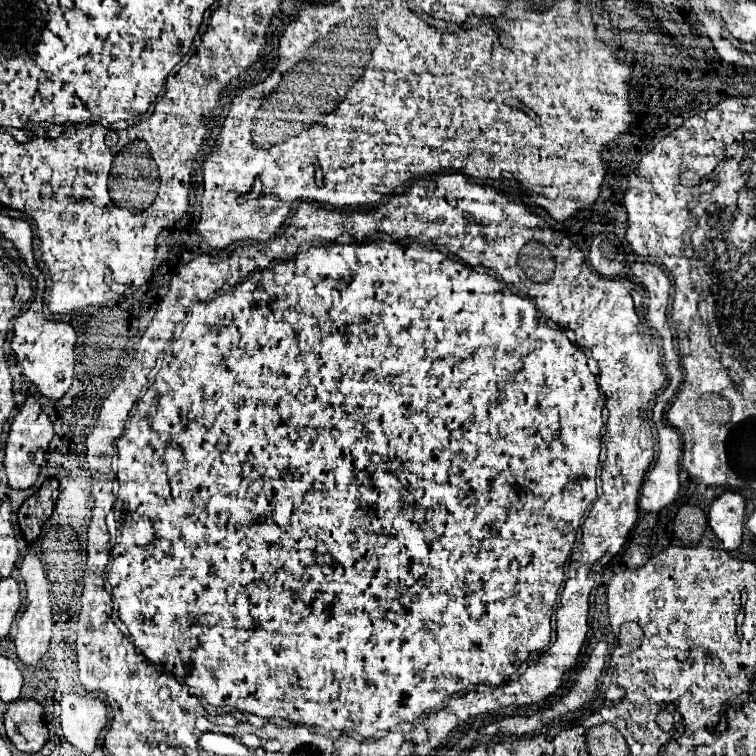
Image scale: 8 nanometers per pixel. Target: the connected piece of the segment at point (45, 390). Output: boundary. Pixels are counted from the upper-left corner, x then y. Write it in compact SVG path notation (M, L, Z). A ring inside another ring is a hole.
M35 299L28 311L15 320L11 348L17 356L17 360L21 362L23 374L37 386L39 394L57 402L69 390L69 386L73 382L77 334L71 324L47 320L43 316L43 301L41 299Z

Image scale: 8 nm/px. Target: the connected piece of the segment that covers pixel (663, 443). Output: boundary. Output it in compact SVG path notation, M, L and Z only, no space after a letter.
M665 420L655 422L659 432L659 456L641 488L639 506L645 512L657 512L669 506L679 494L681 436Z

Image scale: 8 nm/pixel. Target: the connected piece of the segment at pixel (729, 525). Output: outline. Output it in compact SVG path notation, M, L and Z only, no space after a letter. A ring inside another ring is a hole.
M723 492L709 508L709 526L727 550L741 544L745 520L745 498L737 492Z

